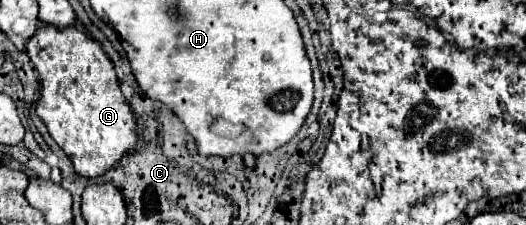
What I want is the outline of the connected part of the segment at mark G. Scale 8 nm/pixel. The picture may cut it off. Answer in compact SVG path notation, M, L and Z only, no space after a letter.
M42 22L36 34L26 44L26 54L34 62L34 68L40 76L40 100L36 106L36 114L46 124L52 140L66 152L72 160L74 170L86 178L96 178L104 174L110 166L116 164L128 150L136 144L136 118L132 114L130 104L124 100L114 64L102 44L88 36L84 30L70 26L66 30L58 30L58 26L50 26Z

